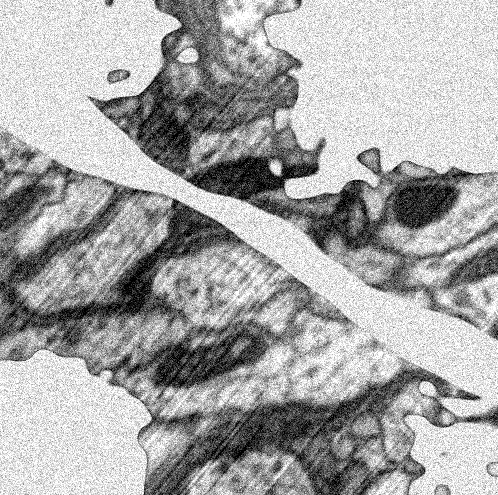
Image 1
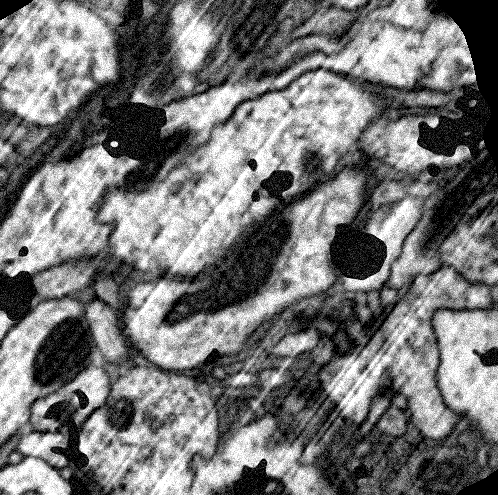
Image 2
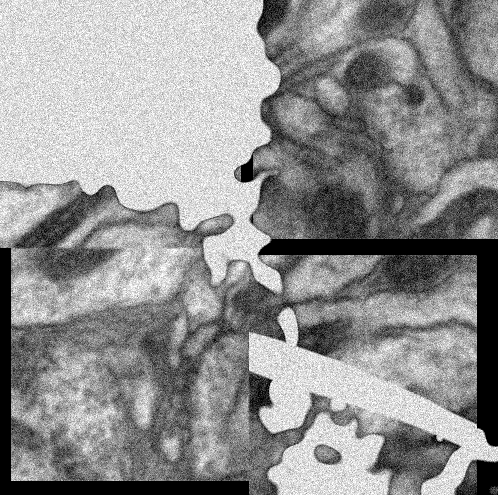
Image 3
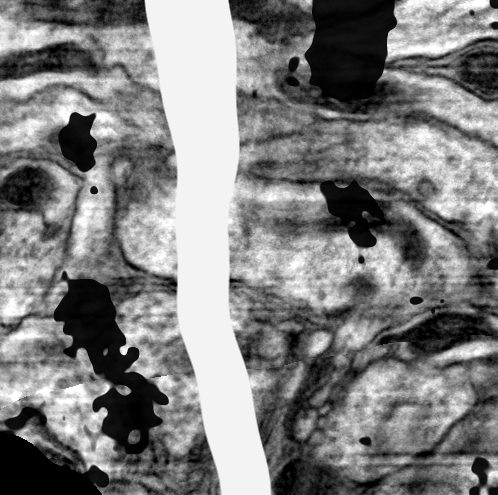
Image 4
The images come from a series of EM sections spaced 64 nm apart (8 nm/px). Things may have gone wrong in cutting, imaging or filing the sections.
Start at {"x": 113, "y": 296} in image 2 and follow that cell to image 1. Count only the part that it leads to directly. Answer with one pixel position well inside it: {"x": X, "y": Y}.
{"x": 357, "y": 223}

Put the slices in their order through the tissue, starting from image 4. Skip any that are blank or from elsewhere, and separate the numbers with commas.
4, 3, 1, 2

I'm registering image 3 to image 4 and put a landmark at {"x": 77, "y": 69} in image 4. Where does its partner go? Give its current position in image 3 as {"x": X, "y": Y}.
{"x": 112, "y": 202}

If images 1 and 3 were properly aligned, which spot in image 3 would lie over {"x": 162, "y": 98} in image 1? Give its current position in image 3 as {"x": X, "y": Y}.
{"x": 158, "y": 360}

